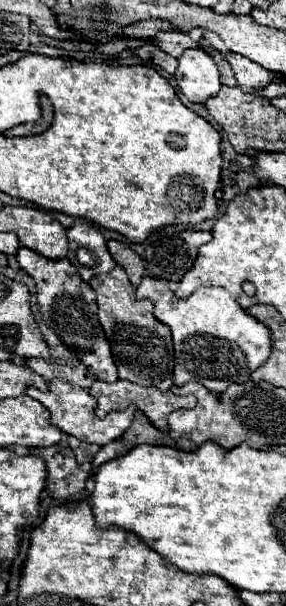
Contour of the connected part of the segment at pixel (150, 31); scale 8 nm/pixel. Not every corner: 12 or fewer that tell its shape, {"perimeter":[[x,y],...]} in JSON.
{"perimeter":[[140,21],[126,27],[130,39],[146,39],[172,31],[166,21]]}

